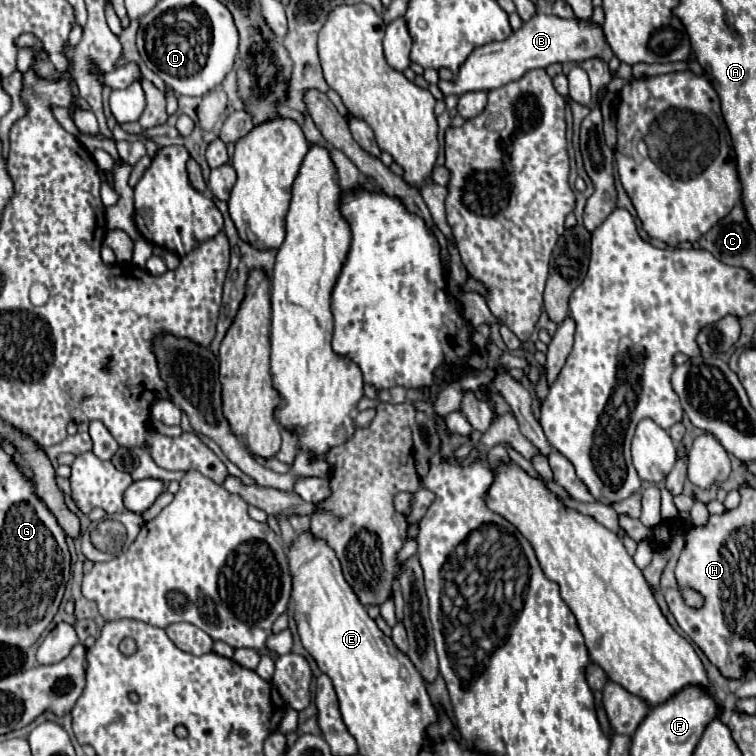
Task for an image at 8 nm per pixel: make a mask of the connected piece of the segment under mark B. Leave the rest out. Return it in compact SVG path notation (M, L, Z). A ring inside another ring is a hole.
M535 14L519 30L515 30L507 40L485 44L471 52L465 64L459 68L459 74L453 82L439 80L438 87L445 94L465 94L471 90L493 90L505 86L513 80L519 80L525 72L533 68L547 68L549 64L567 64L583 62L589 58L601 58L609 62L614 54L603 36L603 28L593 20L579 18L559 18L553 14Z

